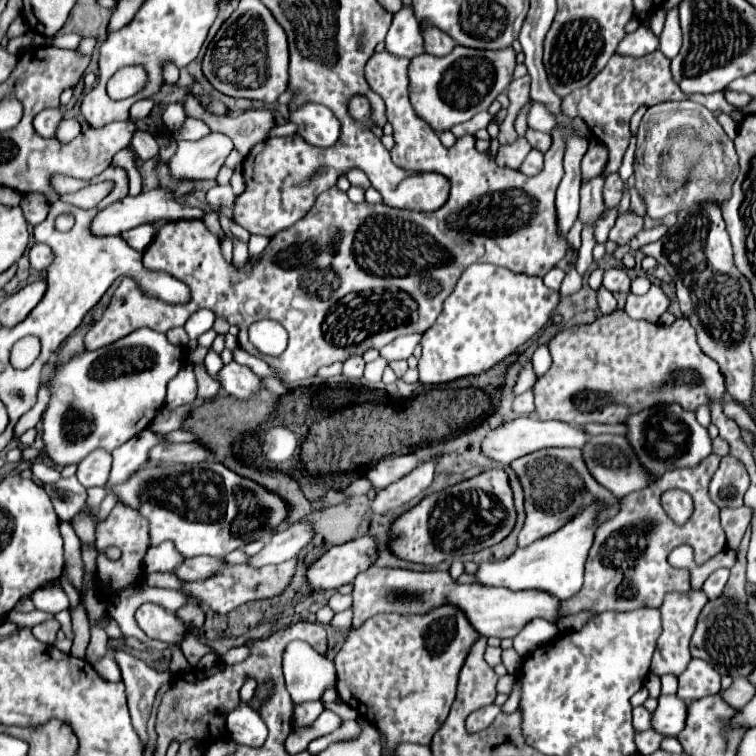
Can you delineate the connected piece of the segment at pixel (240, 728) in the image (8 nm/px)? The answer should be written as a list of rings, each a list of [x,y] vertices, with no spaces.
[[[240,704],[236,710],[232,710],[226,718],[226,730],[230,740],[256,748],[262,746],[268,738],[268,728],[264,726],[264,720],[248,708],[248,704]]]

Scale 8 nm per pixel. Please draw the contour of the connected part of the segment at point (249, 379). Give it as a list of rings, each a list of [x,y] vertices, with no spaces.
[[[230,362],[228,366],[222,368],[220,384],[230,396],[238,400],[250,400],[260,390],[264,390],[264,380],[258,374],[254,374],[248,366],[236,362]]]

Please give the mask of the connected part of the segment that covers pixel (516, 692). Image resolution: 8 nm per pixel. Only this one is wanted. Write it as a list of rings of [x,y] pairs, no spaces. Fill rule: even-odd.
[[[515,680],[513,691],[510,694],[508,700],[502,706],[502,712],[504,713],[515,712],[519,705],[520,696],[521,696],[520,681]]]

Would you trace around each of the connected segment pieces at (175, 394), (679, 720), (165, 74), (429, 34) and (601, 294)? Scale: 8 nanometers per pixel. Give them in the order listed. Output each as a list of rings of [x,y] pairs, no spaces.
[[[188,362],[168,384],[168,396],[166,406],[178,408],[182,404],[190,404],[196,400],[196,376],[192,370],[192,364]]]
[[[678,694],[660,696],[660,704],[652,714],[652,728],[666,736],[678,736],[680,730],[684,730],[686,718],[688,718],[688,702],[678,698]]]
[[[164,62],[162,66],[162,78],[164,78],[164,84],[170,84],[174,86],[178,82],[178,74],[180,74],[180,68],[172,62]]]
[[[420,26],[420,34],[424,38],[426,54],[444,56],[454,48],[452,38],[448,38],[448,34],[444,34],[442,30],[436,30],[436,26]]]
[[[600,286],[600,290],[598,290],[598,304],[600,304],[602,314],[608,314],[608,312],[616,310],[616,300],[604,286]]]

